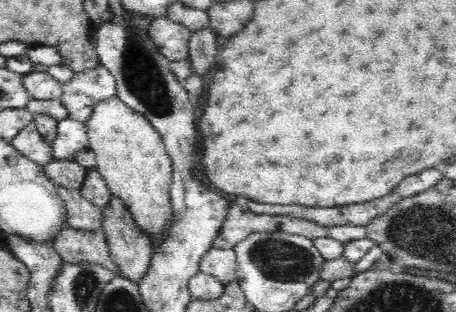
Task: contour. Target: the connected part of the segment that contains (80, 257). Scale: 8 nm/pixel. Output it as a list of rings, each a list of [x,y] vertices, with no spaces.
[[[66,223],[53,242],[55,250],[65,262],[89,261],[107,267],[118,274],[109,257],[109,247],[102,229],[77,229]]]

